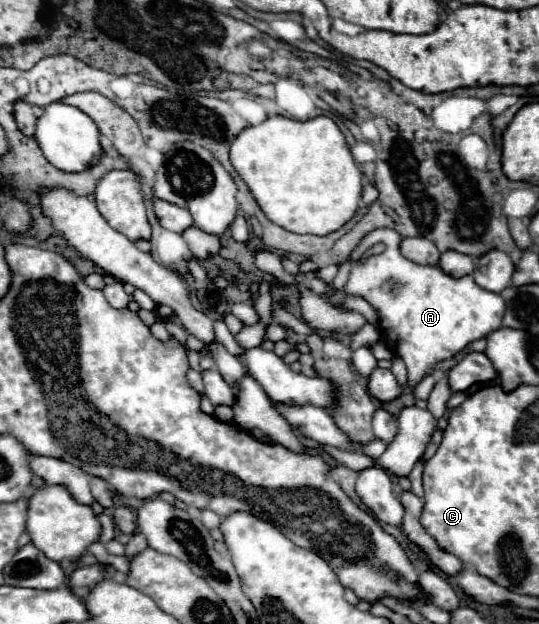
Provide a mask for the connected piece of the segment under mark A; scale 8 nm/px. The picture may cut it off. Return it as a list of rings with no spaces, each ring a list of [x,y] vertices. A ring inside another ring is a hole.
[[[381,228],[381,230],[369,232],[351,254],[353,266],[351,266],[351,274],[349,274],[349,280],[343,288],[343,292],[365,298],[377,310],[379,320],[381,320],[381,330],[385,334],[385,342],[393,350],[393,354],[397,354],[405,362],[407,372],[409,372],[407,384],[411,388],[415,388],[415,384],[421,382],[423,376],[433,372],[433,366],[439,360],[453,358],[469,342],[485,338],[489,332],[497,330],[501,326],[501,320],[505,314],[505,300],[501,298],[501,294],[495,294],[495,292],[489,292],[489,290],[483,290],[481,286],[477,286],[471,276],[451,278],[439,266],[421,266],[421,264],[407,260],[399,252],[399,242],[401,242],[401,236],[395,230]],[[379,242],[385,246],[383,252],[365,258],[367,250],[371,250]]]

